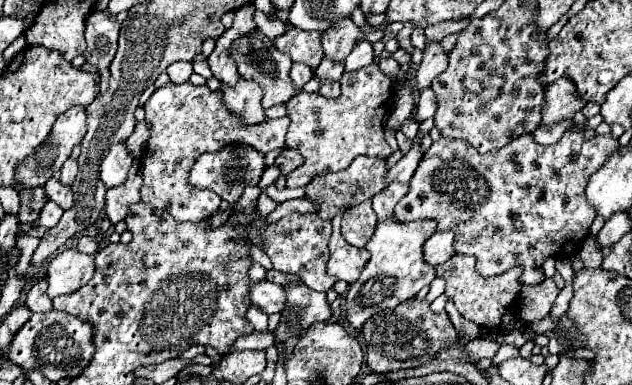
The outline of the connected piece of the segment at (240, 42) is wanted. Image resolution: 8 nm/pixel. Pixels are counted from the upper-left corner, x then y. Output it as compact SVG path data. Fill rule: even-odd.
M241 34L239 38L235 38L235 42L231 44L229 50L231 58L237 64L239 76L245 80L253 80L261 86L261 90L265 92L263 96L263 108L271 108L277 104L285 104L291 100L291 96L295 94L293 82L289 78L289 68L291 68L291 58L287 58L287 54L281 54L279 50L275 50L275 46L271 46L271 40L267 38L267 42L263 40L263 36L259 38L257 34Z

